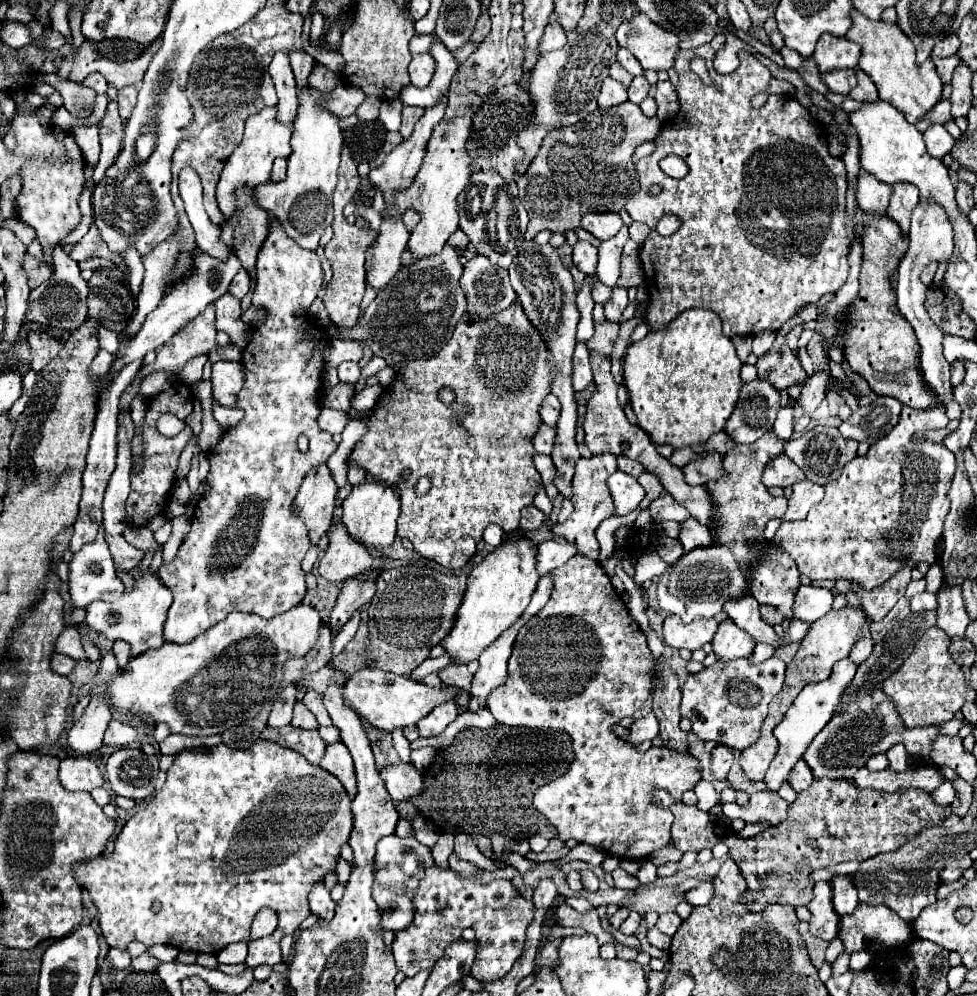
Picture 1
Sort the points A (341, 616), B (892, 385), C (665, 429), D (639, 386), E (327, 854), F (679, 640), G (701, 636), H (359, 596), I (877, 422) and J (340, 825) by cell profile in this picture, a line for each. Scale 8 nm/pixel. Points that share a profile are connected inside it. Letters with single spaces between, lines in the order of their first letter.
A H
B
C D
E J
F G
I

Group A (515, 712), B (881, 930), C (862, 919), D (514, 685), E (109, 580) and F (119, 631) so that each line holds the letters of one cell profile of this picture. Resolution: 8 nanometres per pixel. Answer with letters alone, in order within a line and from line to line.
A D
B C
E
F

